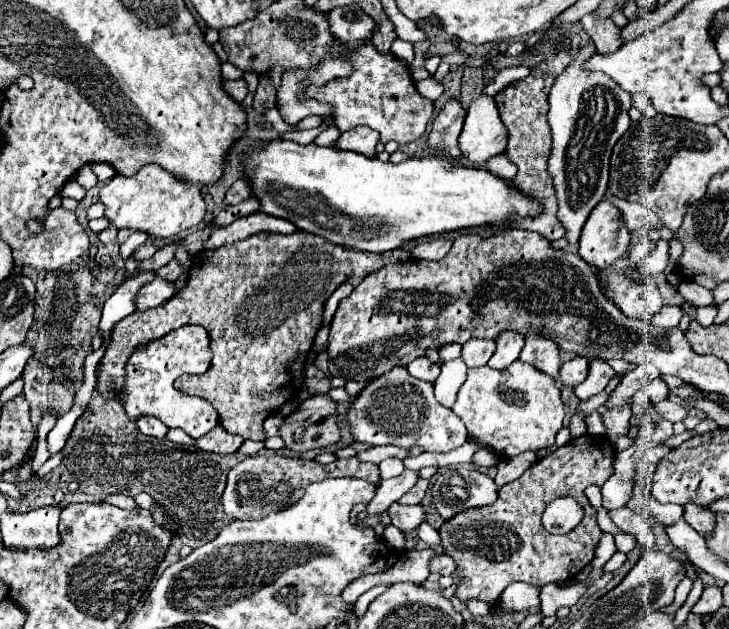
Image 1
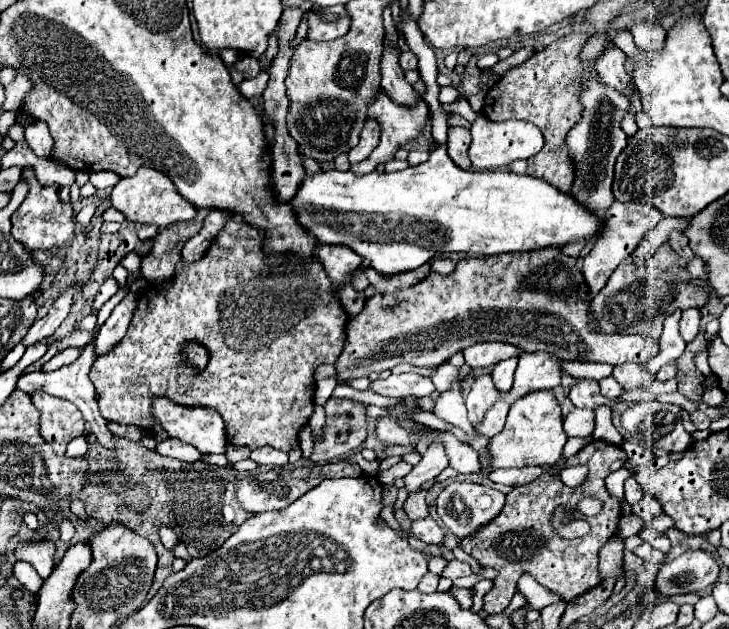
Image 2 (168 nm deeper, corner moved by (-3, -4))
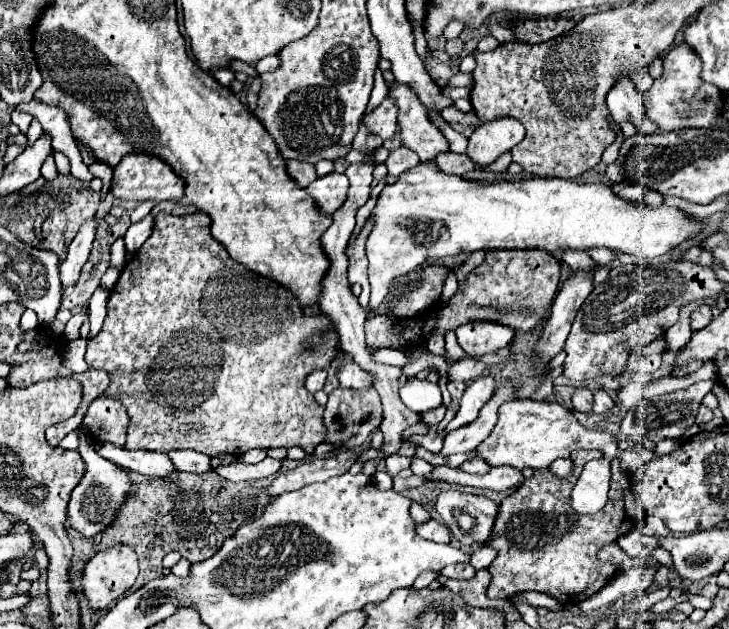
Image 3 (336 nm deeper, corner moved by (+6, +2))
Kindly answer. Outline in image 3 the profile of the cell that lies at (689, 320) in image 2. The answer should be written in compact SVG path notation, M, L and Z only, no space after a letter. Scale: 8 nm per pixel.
M698 306L698 308L690 314L690 326L692 326L692 332L704 328L710 320L712 320L710 308L708 308L708 306Z

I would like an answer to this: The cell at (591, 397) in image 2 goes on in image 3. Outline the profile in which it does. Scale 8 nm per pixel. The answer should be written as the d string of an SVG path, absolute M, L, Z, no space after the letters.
M576 388L572 394L572 406L578 412L592 412L592 392L588 388Z

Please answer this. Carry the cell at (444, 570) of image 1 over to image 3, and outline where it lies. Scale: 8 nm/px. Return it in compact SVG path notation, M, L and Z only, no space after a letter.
M450 564L442 570L442 574L446 578L458 578L458 580L466 580L466 578L472 578L476 574L476 570L470 566L470 564Z

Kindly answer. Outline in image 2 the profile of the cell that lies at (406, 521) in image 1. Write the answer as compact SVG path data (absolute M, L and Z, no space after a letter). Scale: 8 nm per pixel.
M429 516L423 518L423 520L415 520L411 524L411 530L425 544L443 544L443 540L445 540L443 528L437 526L437 522L433 518L429 518Z

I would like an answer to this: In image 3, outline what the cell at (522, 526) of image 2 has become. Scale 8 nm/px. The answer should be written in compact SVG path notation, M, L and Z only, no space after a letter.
M574 450L574 474L568 478L556 478L550 470L534 470L510 496L506 496L498 508L494 530L484 546L498 552L490 564L492 582L488 586L488 598L510 598L518 590L536 590L556 598L562 604L578 604L596 594L614 576L616 568L596 558L598 550L624 536L644 522L646 510L636 502L636 490L632 490L632 476L620 470L620 458L612 460L612 478L606 508L590 516L576 516L568 512L568 496L588 460L602 458L600 450Z

